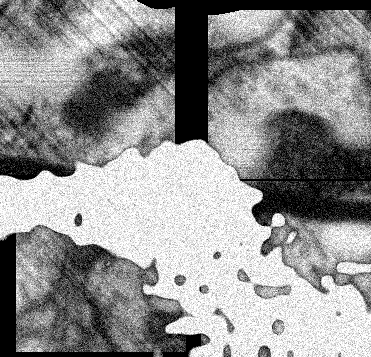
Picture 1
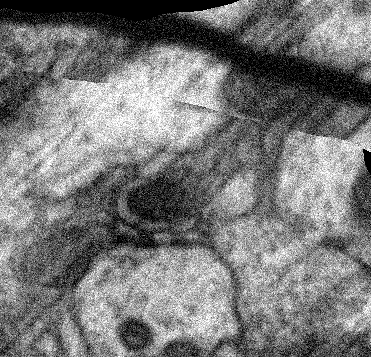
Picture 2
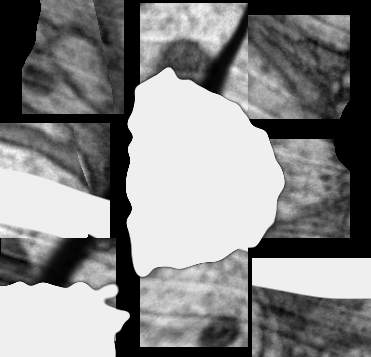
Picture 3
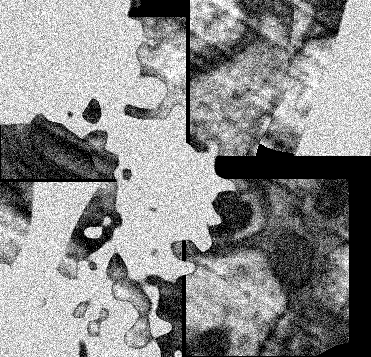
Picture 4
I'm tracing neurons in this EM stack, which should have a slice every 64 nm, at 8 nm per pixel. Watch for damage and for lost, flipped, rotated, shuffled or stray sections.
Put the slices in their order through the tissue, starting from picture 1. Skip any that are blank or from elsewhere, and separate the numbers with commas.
1, 4, 2, 3

